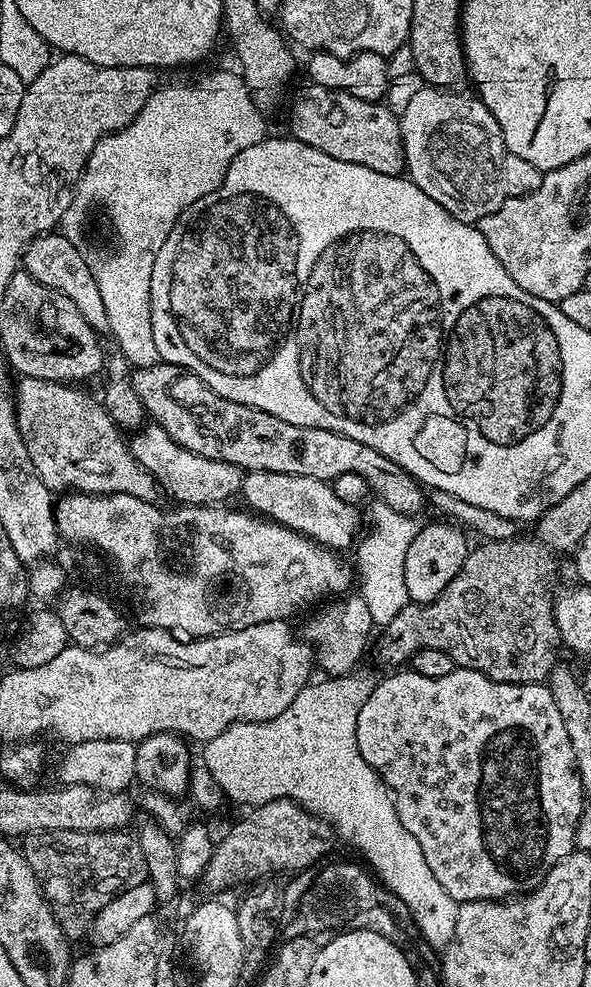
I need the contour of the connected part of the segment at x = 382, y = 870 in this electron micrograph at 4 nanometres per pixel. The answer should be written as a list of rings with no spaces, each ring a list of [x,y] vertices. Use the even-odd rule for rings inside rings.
[[[349,674],[335,678],[317,679],[308,683],[300,691],[298,698],[269,720],[243,720],[240,724],[232,724],[218,738],[207,741],[203,745],[202,763],[214,774],[218,786],[222,786],[225,797],[229,801],[237,800],[243,806],[255,806],[290,799],[300,804],[306,811],[312,812],[331,824],[333,833],[340,836],[352,848],[357,848],[368,859],[367,867],[378,877],[379,883],[389,888],[402,903],[408,907],[412,920],[424,940],[432,948],[443,950],[454,938],[454,922],[458,922],[458,902],[442,890],[438,878],[430,866],[426,866],[426,857],[422,855],[422,846],[414,839],[414,834],[402,826],[396,809],[396,799],[384,780],[362,758],[358,750],[358,710],[366,706],[366,698],[375,690],[377,681],[368,676]]]

